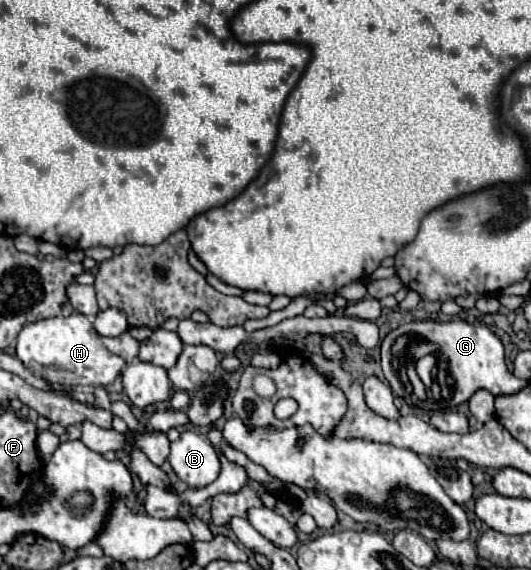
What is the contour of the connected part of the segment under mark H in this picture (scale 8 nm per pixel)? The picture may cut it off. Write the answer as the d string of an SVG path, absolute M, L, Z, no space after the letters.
M73 312L67 318L47 318L35 324L27 324L17 336L17 358L35 376L41 376L53 386L75 388L81 384L107 386L139 354L139 342L129 332L117 338L99 336L91 320L81 312Z

